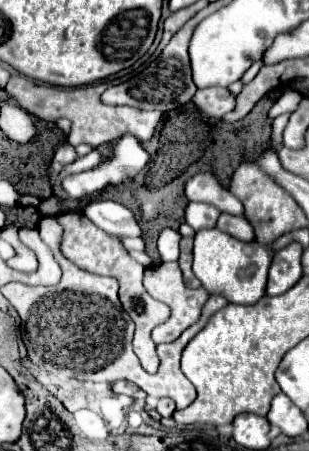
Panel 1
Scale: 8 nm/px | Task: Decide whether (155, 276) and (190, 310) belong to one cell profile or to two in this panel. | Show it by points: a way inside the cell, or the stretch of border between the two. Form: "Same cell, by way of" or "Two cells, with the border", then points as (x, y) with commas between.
Same cell, by way of (172, 290)

